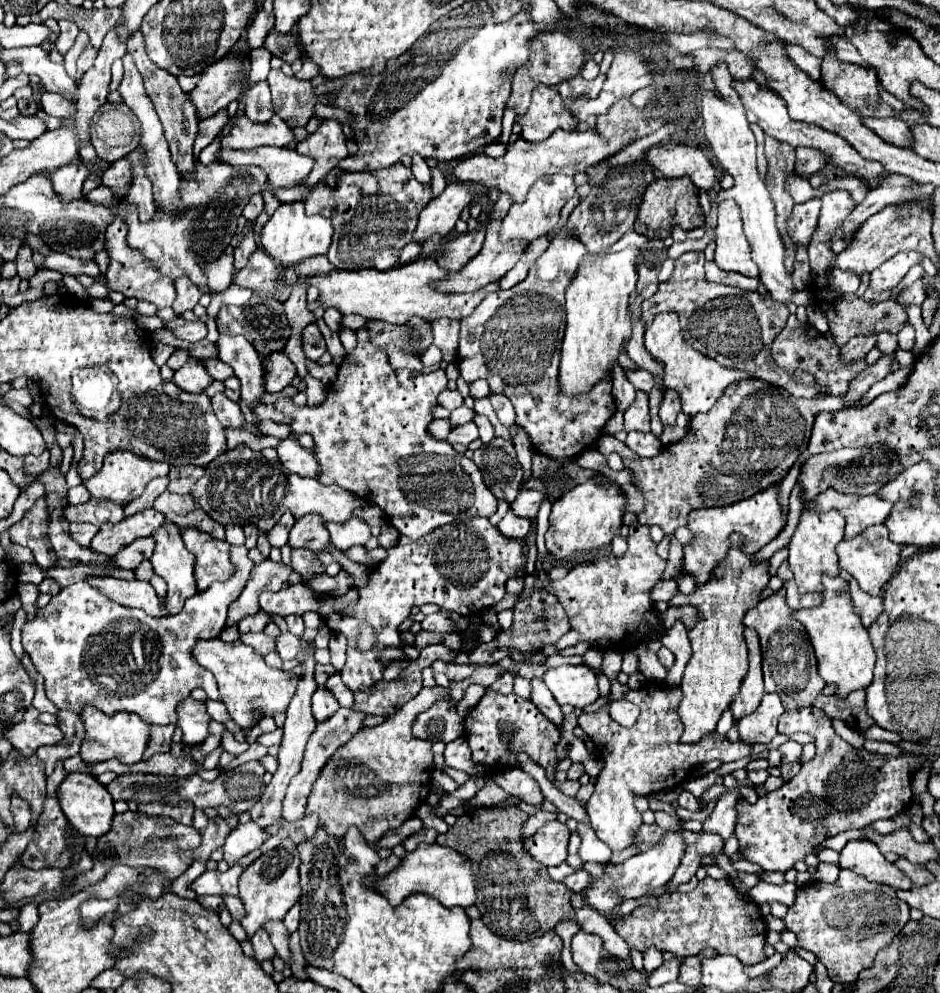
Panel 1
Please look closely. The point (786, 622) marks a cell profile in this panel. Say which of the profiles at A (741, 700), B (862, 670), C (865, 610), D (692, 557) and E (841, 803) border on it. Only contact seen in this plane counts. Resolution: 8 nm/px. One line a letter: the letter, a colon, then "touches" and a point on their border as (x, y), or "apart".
A: touches (760, 655)
B: touches (811, 646)
C: apart
D: apart
E: touches (799, 708)

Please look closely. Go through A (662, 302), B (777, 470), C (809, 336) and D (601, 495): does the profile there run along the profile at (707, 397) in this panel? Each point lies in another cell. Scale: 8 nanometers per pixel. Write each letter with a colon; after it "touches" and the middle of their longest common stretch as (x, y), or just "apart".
A: touches (697, 348)
B: touches (719, 397)
C: apart
D: apart

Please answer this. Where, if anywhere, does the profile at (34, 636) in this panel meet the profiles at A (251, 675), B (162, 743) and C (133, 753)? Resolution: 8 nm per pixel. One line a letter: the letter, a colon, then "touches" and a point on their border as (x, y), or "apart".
A: touches (204, 666)
B: touches (164, 724)
C: touches (116, 712)

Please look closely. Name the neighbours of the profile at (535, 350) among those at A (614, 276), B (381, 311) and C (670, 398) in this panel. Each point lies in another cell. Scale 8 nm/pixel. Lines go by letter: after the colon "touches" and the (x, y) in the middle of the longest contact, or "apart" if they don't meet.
A: touches (564, 334)
B: touches (479, 303)
C: apart

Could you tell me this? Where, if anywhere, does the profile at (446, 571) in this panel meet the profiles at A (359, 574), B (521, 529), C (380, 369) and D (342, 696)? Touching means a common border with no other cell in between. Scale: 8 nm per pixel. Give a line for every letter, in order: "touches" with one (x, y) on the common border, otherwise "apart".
A: touches (366, 582)
B: touches (505, 535)
C: touches (443, 524)
D: touches (345, 683)

